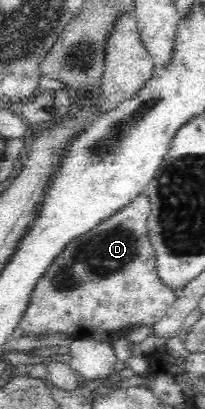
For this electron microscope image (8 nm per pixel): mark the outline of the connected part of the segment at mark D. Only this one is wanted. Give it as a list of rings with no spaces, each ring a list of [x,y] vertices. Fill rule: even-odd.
[[[146,187],[126,206],[104,216],[84,234],[66,242],[34,282],[18,326],[25,334],[64,332],[74,341],[110,343],[135,325],[156,324],[172,308],[177,293],[159,275],[155,250],[147,236],[151,202]]]

